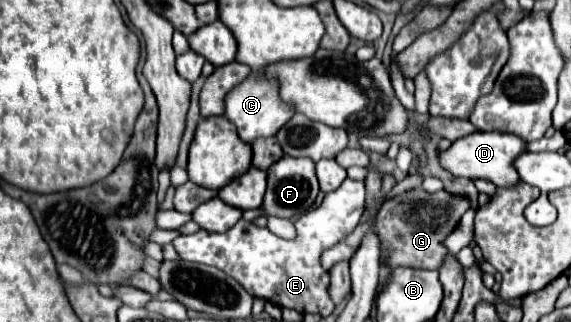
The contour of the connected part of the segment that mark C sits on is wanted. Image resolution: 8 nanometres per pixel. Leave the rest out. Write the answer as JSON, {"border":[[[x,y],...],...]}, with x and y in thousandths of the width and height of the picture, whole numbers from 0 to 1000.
{"border":[[[447,230],[433,242],[429,261],[419,261],[394,298],[394,366],[415,398],[415,416],[426,441],[440,447],[447,429],[471,429],[482,422],[485,404],[510,373],[517,348],[489,311],[489,292],[482,286],[482,261],[468,261],[468,248],[447,248]]]}

